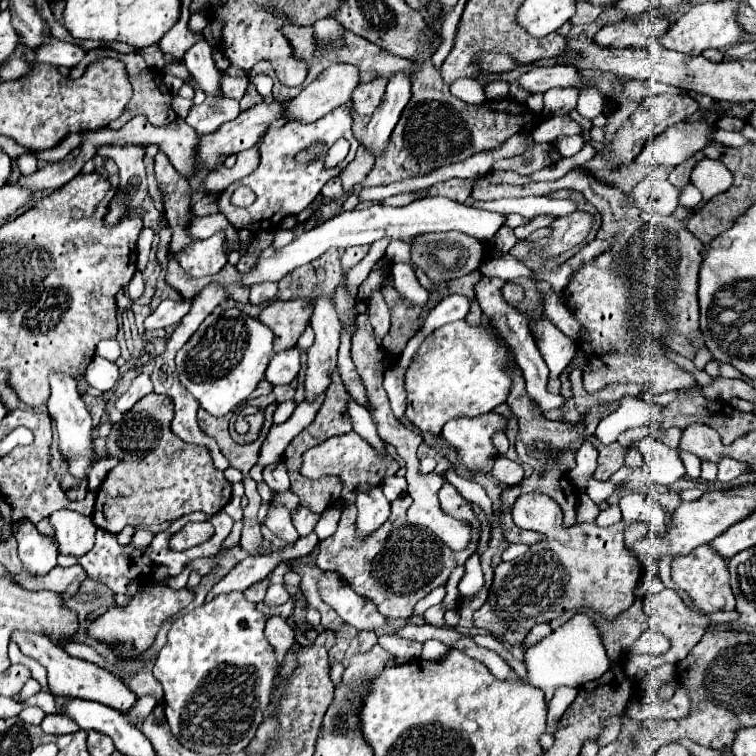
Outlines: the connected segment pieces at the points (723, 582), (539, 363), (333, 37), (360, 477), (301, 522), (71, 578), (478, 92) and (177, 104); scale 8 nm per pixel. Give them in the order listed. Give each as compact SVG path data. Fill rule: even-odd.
M706 545L694 549L692 555L672 559L672 579L676 579L678 589L688 593L692 607L702 613L734 609L734 595L728 585L726 559L718 559L718 555L714 555L714 551L710 551L710 547L706 547Z
M482 277L476 285L474 285L474 293L476 293L476 301L484 313L486 319L490 319L490 323L502 333L502 337L506 339L508 347L514 351L514 357L516 357L516 363L526 379L526 391L528 395L536 401L538 409L540 411L546 411L546 409L558 409L564 399L560 395L552 395L548 389L546 389L546 383L548 383L548 367L544 363L544 359L540 357L538 353L538 347L530 335L530 329L528 329L528 323L532 319L532 313L530 311L520 311L512 305L506 303L506 299L502 297L502 287L504 287L506 281L502 279L488 279L488 277Z
M330 17L326 19L318 19L314 25L314 35L316 35L316 41L318 43L330 43L334 47L338 47L342 43L342 25Z
M350 431L348 435L340 435L340 437L330 437L326 443L312 447L310 451L306 451L304 465L302 465L302 473L306 477L324 477L324 475L340 477L342 499L346 503L354 503L360 491L368 491L370 487L380 485L386 477L394 475L396 471L398 471L398 463L392 457L386 457L386 459L378 457L374 449L368 445L368 441L364 441L354 431Z
M300 505L300 507L296 507L294 511L292 511L292 523L294 523L294 527L296 527L296 531L304 537L304 535L308 535L312 529L314 529L314 523L318 521L318 515L316 513L312 513L308 507L304 507L304 505Z
M56 565L52 571L48 571L46 575L24 575L17 574L15 580L25 589L30 591L42 591L42 589L50 589L50 591L58 591L58 593L68 593L74 595L74 591L78 593L82 581L86 579L86 571L82 565L74 565L74 567L60 567Z
M458 79L450 85L450 91L466 103L482 103L486 99L484 87L476 79Z
M175 95L172 99L171 107L175 111L178 117L185 119L189 113L190 108L193 105L191 99L182 98Z

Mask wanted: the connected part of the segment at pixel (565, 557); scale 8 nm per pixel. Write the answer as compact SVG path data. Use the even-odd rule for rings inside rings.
M542 493L520 495L512 507L512 521L520 529L530 529L530 531L540 533L542 539L534 543L522 557L508 561L508 563L500 563L494 569L494 581L492 581L488 599L474 613L474 627L488 629L492 635L500 635L508 643L520 645L534 625L550 623L568 611L594 609L596 613L602 613L608 619L616 619L620 613L624 613L634 603L634 587L638 579L642 577L642 565L626 551L624 535L622 535L624 525L626 525L624 521L614 523L610 527L598 527L594 521L574 523L572 527L564 527L560 505L552 497L542 495ZM498 611L526 611L526 619L512 621L512 623L506 623L506 621L500 623Z

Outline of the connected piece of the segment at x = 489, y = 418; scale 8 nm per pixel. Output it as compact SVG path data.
M486 413L478 419L452 419L444 425L442 437L458 451L458 457L468 471L476 471L496 455L490 437L494 431L504 429L504 423L506 419L496 413Z

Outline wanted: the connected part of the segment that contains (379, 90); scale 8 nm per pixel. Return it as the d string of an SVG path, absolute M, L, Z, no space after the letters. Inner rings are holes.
M376 77L370 83L358 83L356 89L352 91L352 109L364 117L364 115L372 115L374 109L378 107L378 103L382 101L384 89L386 89L388 79L386 77Z

